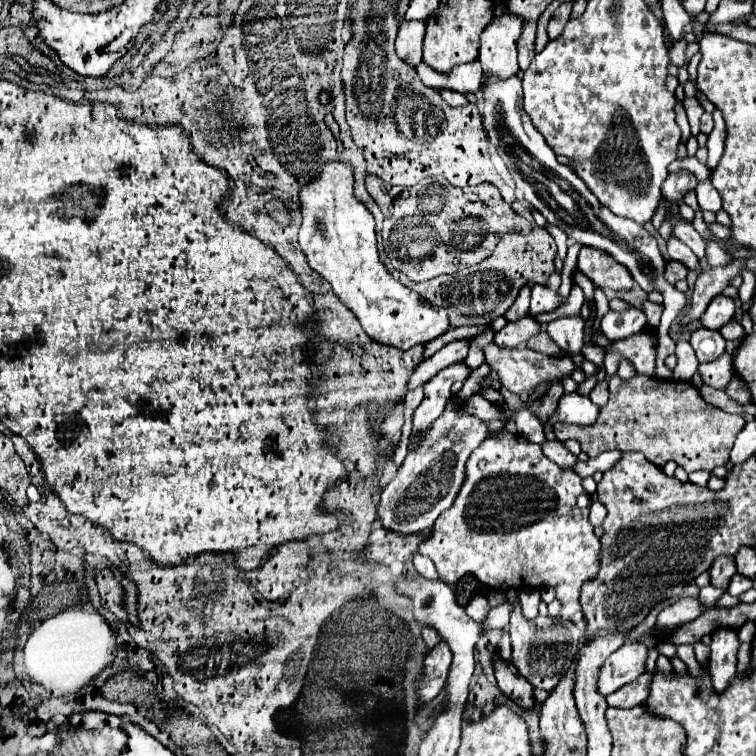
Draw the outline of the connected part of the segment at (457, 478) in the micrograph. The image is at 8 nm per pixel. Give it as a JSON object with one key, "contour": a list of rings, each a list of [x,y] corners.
{"contour":[[[451,392],[443,414],[415,438],[413,450],[407,452],[395,478],[379,494],[379,520],[383,528],[413,534],[431,530],[439,514],[453,506],[461,484],[465,482],[465,464],[469,454],[489,436],[487,422],[467,414],[463,404],[453,406],[457,392]]]}

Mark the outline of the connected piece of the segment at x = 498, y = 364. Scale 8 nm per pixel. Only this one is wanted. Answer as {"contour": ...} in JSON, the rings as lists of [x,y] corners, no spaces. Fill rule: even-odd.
{"contour":[[[489,344],[485,348],[485,360],[487,364],[491,366],[491,370],[499,376],[501,384],[513,392],[513,394],[521,394],[521,392],[527,392],[527,394],[533,394],[537,388],[541,388],[543,384],[561,384],[565,378],[571,376],[573,372],[573,360],[569,356],[563,356],[563,358],[551,358],[551,356],[545,356],[545,354],[539,354],[535,350],[503,350],[503,348],[497,348],[495,344]]]}

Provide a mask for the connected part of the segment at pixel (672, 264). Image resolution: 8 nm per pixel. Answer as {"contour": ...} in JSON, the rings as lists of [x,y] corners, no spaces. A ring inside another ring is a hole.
{"contour":[[[670,260],[666,262],[664,277],[669,283],[676,284],[678,281],[686,279],[688,272],[689,270],[684,264]]]}

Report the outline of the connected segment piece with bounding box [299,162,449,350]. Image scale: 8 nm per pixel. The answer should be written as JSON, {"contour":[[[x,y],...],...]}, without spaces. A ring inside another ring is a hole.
{"contour":[[[325,164],[323,172],[303,186],[301,212],[303,224],[299,230],[299,244],[307,254],[309,266],[333,286],[333,292],[355,312],[363,330],[373,340],[407,350],[447,332],[449,316],[445,308],[431,306],[417,292],[401,286],[381,264],[375,246],[375,220],[353,196],[353,174],[349,164]]]}

